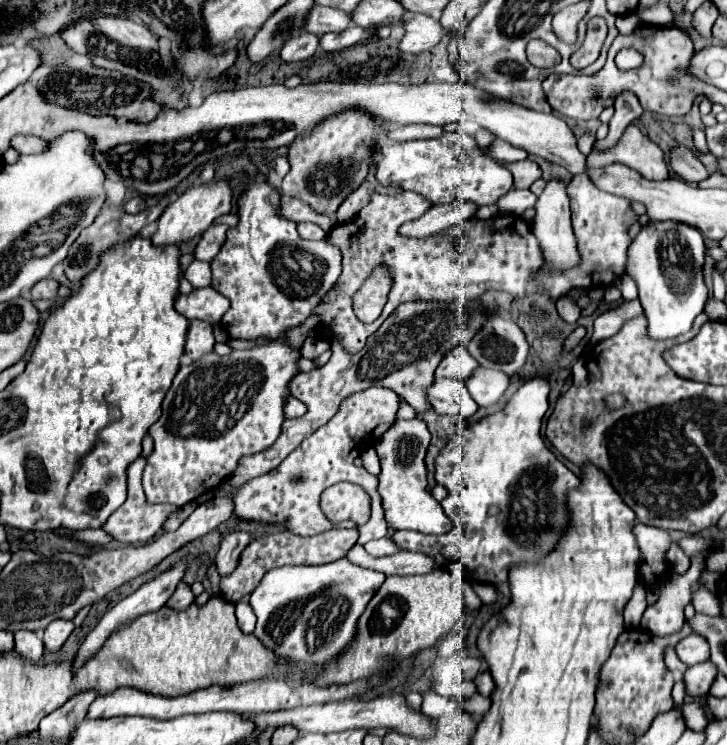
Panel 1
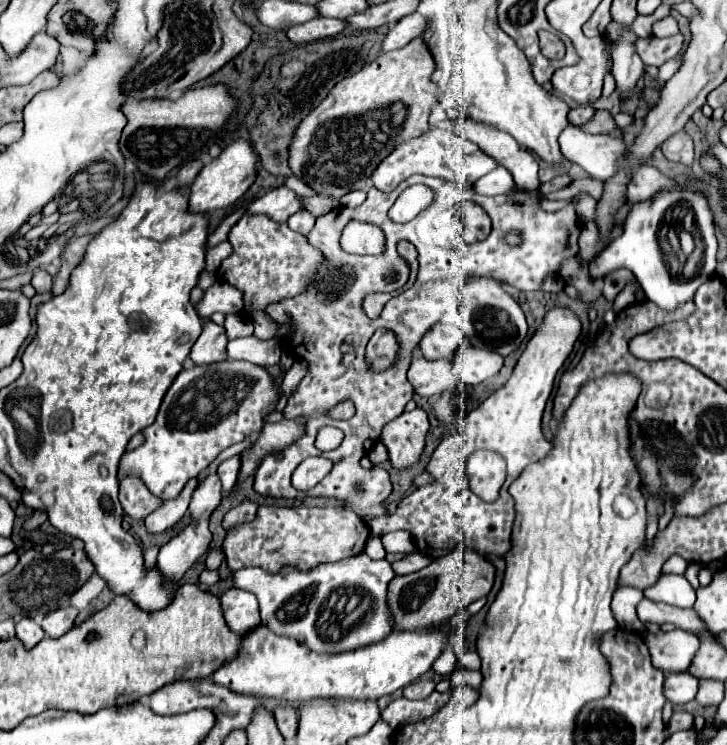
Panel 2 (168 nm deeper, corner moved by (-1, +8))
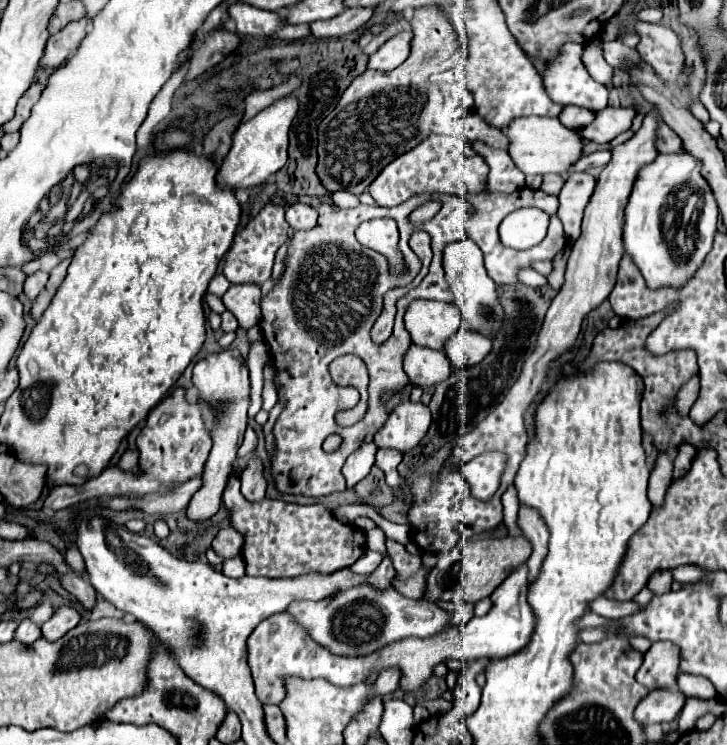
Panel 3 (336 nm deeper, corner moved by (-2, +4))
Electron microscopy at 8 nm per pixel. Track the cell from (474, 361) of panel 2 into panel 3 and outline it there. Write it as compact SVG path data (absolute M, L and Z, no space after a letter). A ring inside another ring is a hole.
M464 320L460 330L446 340L444 352L456 368L464 368L478 364L486 356L486 352L490 352L490 344L492 342L486 336L474 332L470 324Z

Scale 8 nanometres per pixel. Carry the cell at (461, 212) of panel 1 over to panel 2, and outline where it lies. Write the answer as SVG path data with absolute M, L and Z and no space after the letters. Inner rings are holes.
M499 166L487 176L483 176L481 180L477 180L473 184L473 190L475 194L481 196L497 196L497 194L507 194L511 186L513 186L513 178L509 176L509 172L505 172L505 168Z

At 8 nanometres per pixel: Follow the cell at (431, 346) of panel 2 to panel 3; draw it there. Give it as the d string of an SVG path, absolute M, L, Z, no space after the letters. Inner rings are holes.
M414 300L404 314L404 326L414 344L428 348L440 348L442 344L458 332L462 324L462 314L450 302L438 300Z

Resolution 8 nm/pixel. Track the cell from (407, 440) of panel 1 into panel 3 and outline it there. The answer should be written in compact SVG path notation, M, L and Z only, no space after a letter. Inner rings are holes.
M400 402L390 414L384 426L376 432L374 442L378 448L394 448L406 452L414 448L430 426L430 410L422 402Z

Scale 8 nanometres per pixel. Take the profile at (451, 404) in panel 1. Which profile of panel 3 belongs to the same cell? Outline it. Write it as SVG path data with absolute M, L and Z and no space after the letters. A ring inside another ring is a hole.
M410 344L402 364L410 382L416 386L436 386L450 376L450 360L434 348Z

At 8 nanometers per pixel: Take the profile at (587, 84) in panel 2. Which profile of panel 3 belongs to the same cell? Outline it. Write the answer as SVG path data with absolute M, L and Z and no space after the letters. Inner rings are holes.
M574 42L564 44L560 48L560 54L546 64L546 70L542 74L544 88L546 88L546 94L558 104L576 104L584 108L594 108L598 112L608 106L608 90L604 88L604 84L598 84L596 80L592 80L592 76L586 72L580 60L582 50L584 50L582 44L574 44Z

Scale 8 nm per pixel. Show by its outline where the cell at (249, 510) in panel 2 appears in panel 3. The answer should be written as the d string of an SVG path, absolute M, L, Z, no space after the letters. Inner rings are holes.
M252 454L252 458L248 460L246 464L246 470L242 472L240 476L240 482L242 482L242 496L246 500L262 500L264 498L264 492L266 492L266 478L264 478L264 464L262 460Z

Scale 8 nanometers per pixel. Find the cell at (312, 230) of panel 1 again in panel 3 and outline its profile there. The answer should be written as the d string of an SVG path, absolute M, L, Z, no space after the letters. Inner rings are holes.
M296 202L296 204L290 204L286 208L286 222L294 230L308 230L310 226L316 224L316 218L318 218L318 212L308 204Z

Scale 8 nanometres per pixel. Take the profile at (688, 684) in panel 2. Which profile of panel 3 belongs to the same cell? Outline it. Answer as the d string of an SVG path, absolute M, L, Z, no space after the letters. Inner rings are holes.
M652 690L648 696L640 700L640 704L634 710L634 720L646 728L650 724L662 724L662 722L672 722L678 712L682 710L686 696L678 690Z

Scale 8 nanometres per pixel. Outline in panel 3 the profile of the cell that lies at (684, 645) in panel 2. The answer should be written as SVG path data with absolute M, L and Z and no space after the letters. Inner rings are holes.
M670 642L652 644L644 654L644 662L636 672L636 680L648 690L674 688L678 676L678 648Z

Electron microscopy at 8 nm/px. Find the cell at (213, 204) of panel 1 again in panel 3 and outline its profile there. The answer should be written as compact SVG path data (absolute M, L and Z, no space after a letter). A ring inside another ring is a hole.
M288 94L284 98L278 98L262 112L258 112L248 122L244 122L238 128L238 134L234 134L234 144L218 170L216 176L218 184L234 190L242 190L242 188L258 186L266 182L268 176L276 174L288 162L288 134L298 110L300 110L300 100L294 94Z

